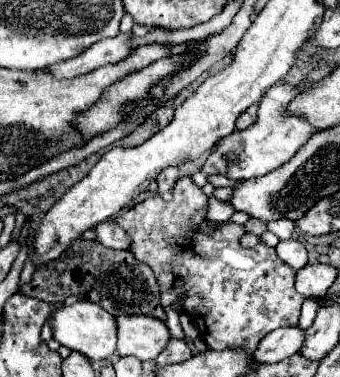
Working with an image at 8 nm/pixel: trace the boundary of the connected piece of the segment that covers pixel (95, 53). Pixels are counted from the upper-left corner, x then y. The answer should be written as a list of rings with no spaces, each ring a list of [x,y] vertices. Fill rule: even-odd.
[[[118,33],[116,37],[102,39],[88,47],[88,51],[80,53],[76,59],[68,59],[64,63],[56,63],[46,71],[52,71],[60,79],[72,79],[76,75],[94,71],[108,63],[118,63],[126,59],[132,51],[132,33]]]

